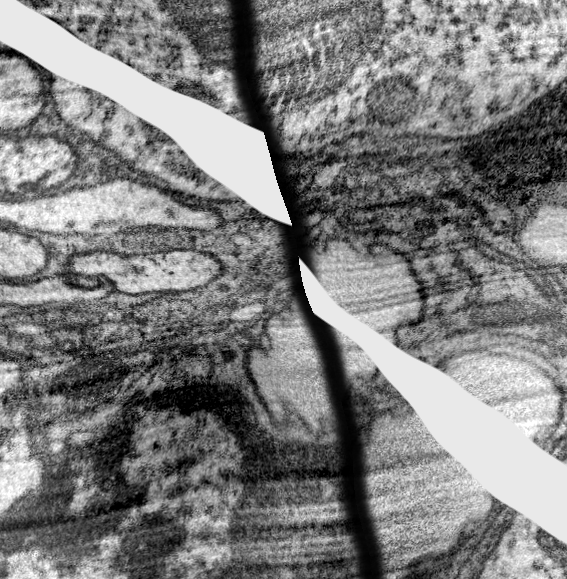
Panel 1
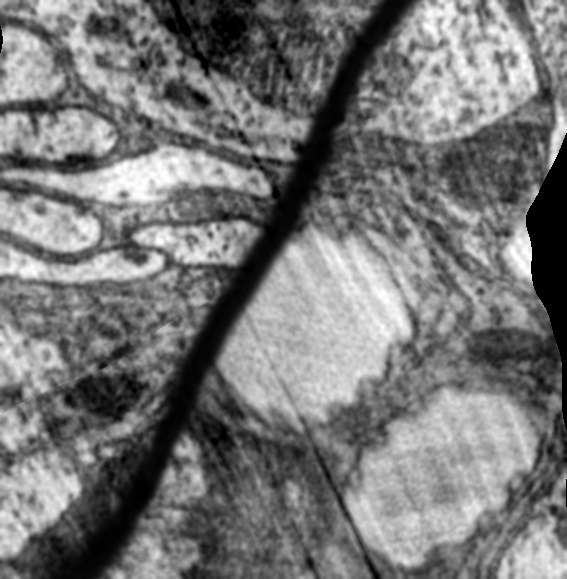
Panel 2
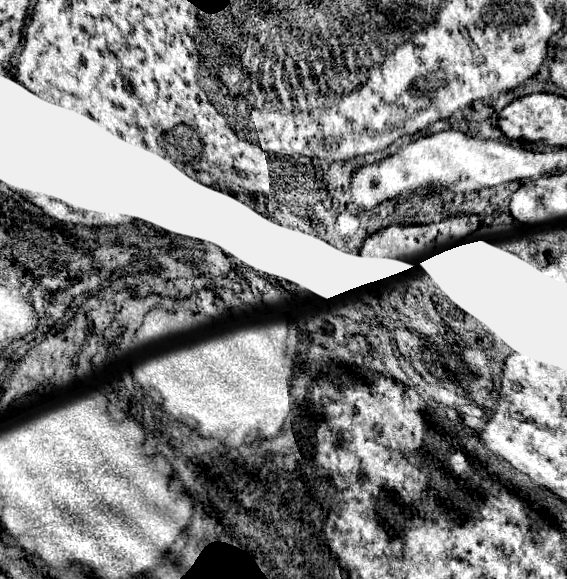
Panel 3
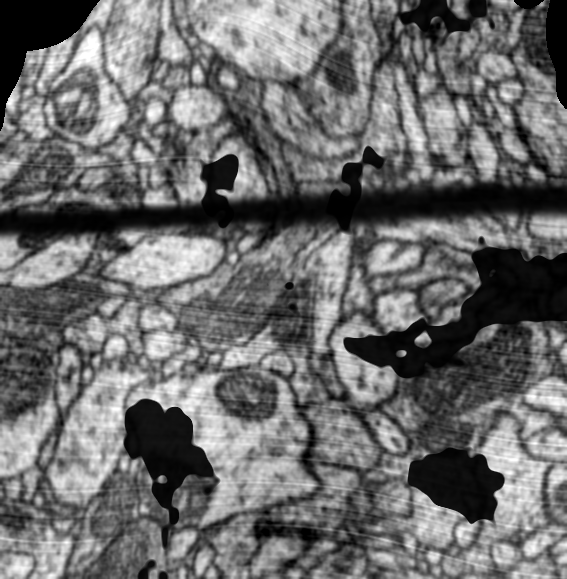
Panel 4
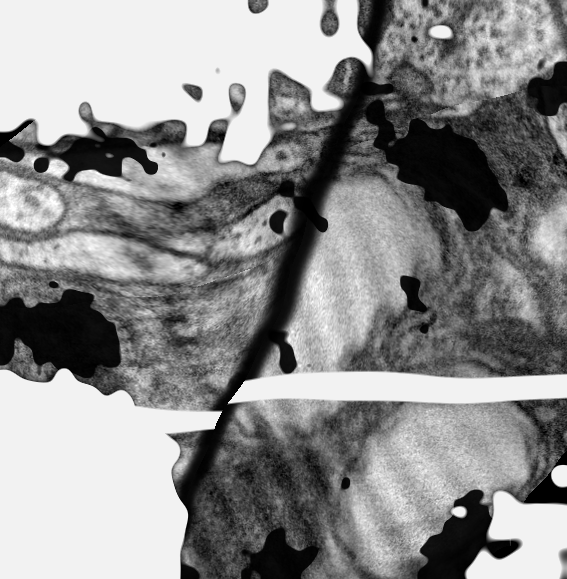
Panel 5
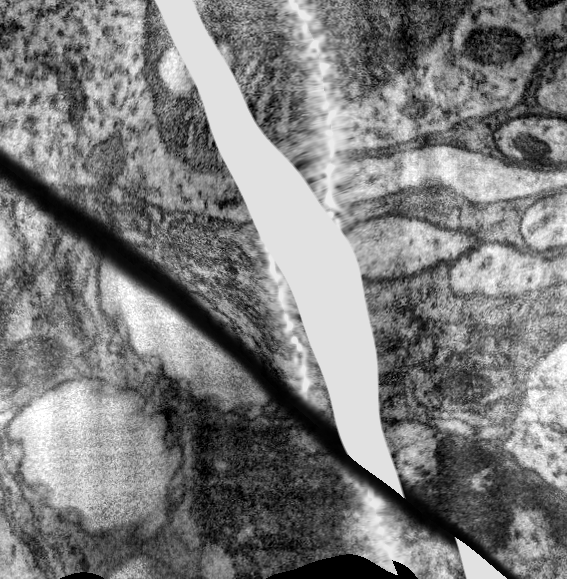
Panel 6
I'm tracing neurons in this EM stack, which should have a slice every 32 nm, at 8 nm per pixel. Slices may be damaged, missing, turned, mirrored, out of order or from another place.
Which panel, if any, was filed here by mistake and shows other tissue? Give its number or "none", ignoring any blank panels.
4

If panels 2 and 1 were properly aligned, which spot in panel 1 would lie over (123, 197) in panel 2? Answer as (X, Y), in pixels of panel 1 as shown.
(70, 228)

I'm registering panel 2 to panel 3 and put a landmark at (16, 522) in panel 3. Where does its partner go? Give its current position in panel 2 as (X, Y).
(492, 505)

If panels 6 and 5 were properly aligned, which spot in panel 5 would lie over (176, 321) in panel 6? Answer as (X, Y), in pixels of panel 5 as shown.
(351, 262)

